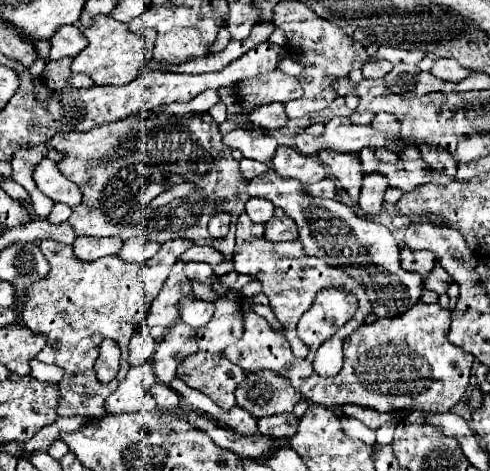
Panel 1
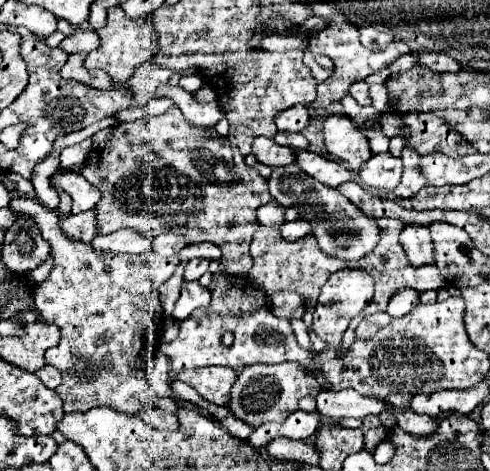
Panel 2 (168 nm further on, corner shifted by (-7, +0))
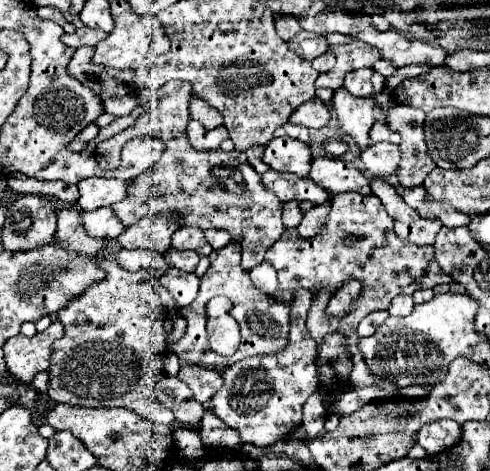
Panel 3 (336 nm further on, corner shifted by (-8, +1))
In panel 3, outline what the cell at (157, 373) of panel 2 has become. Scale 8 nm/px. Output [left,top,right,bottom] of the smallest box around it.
[156,376,204,430]

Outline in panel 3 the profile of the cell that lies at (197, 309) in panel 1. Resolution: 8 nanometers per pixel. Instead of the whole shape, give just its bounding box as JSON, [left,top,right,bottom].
[170,270,200,308]

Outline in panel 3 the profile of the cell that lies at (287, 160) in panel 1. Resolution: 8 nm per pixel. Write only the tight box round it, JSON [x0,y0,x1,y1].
[310,158,370,194]

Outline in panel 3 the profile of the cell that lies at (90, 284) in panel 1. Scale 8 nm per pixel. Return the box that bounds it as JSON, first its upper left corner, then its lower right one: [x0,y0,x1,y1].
[48,240,174,424]

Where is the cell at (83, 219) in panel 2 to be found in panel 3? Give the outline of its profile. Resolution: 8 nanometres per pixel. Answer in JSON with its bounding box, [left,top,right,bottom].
[82,208,126,240]

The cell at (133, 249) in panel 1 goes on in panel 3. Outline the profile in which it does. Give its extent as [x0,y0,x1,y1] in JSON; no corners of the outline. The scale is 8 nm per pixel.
[172,226,212,256]

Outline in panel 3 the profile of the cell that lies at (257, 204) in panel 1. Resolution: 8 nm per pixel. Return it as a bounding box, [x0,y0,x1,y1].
[282,200,302,228]

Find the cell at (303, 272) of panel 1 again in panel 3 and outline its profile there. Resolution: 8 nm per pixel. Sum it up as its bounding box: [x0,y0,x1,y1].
[266,192,452,386]

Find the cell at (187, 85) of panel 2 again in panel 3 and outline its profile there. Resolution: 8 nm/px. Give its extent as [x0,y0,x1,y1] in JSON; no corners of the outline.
[94,80,284,270]

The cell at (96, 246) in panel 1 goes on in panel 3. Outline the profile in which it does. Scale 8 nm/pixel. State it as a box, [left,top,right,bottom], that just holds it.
[118,210,180,254]

